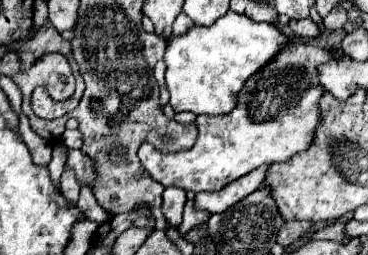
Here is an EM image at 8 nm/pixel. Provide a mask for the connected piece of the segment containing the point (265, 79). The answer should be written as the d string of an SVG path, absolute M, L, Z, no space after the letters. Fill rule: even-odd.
M290 43L264 71L252 75L244 91L238 95L238 107L228 115L196 119L198 139L194 147L178 153L160 153L150 143L142 143L138 157L152 179L164 187L180 187L184 191L218 191L234 179L258 169L260 165L282 163L292 155L306 151L312 143L314 127L320 119L316 103L324 89L318 83L316 67L326 63L330 53L304 45Z

